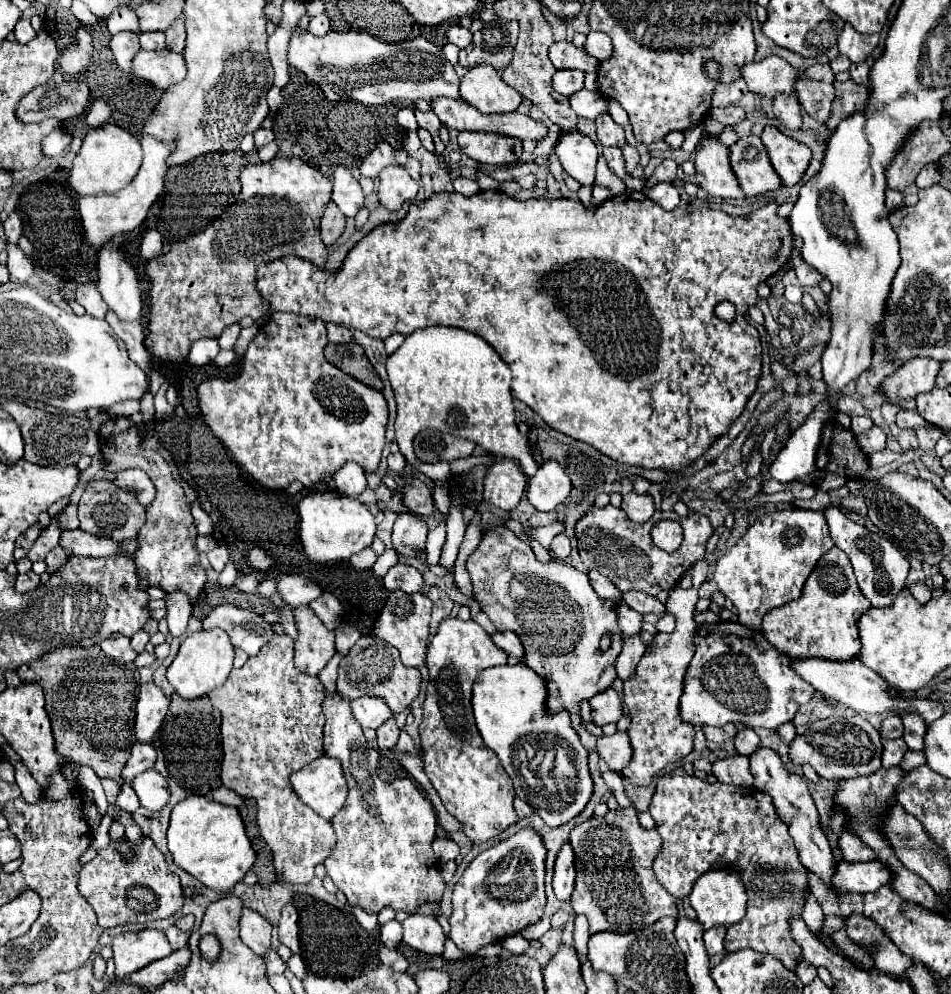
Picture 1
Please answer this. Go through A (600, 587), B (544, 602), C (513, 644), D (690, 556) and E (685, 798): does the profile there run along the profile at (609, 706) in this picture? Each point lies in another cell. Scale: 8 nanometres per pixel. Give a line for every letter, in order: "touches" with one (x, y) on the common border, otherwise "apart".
A: apart
B: touches (600, 692)
C: apart
D: apart
E: apart

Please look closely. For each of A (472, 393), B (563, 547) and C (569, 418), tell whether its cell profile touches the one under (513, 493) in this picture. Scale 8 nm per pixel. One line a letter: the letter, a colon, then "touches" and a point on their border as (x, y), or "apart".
A: touches (516, 463)
B: apart
C: apart

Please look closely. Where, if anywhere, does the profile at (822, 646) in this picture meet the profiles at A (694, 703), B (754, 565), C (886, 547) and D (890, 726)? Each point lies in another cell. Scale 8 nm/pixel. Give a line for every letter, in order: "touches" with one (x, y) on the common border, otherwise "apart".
A: touches (773, 645)
B: touches (800, 592)
C: touches (854, 574)
D: apart

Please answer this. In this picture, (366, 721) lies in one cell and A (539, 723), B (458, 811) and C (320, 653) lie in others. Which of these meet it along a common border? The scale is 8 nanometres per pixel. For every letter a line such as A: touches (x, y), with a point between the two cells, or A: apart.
A: apart
B: apart
C: apart

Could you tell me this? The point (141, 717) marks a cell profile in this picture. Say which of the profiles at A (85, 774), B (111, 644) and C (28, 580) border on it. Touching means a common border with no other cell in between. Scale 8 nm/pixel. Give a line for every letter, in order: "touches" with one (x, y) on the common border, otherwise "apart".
A: apart
B: apart
C: apart

